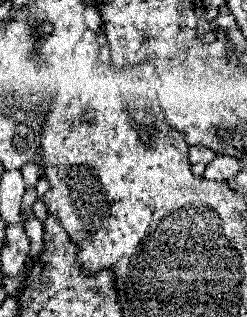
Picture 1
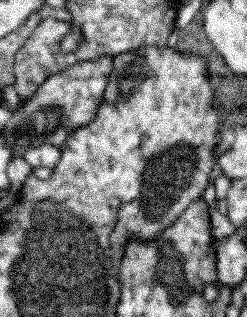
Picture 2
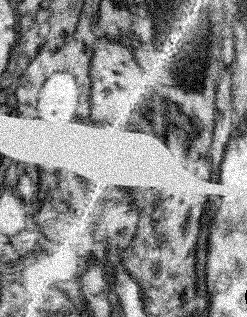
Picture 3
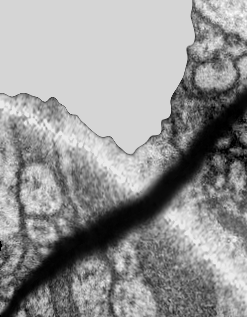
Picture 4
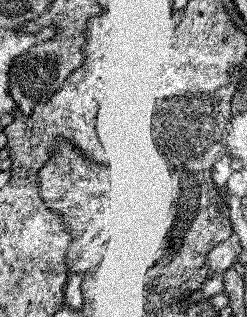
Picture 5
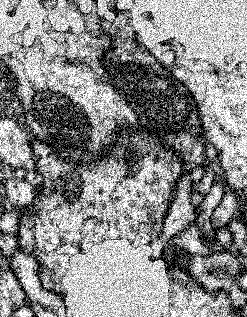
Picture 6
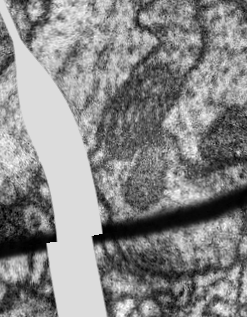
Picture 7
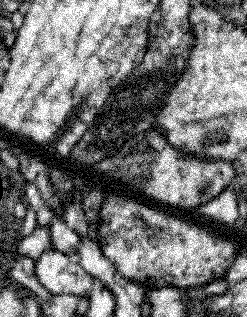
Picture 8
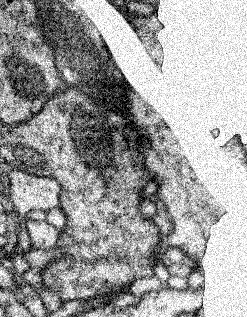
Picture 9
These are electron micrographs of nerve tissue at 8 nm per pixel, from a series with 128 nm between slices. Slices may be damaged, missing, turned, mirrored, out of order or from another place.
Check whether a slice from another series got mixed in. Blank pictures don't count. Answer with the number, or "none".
3

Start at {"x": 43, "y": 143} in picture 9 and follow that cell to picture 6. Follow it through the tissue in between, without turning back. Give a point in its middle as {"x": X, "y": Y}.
{"x": 91, "y": 224}

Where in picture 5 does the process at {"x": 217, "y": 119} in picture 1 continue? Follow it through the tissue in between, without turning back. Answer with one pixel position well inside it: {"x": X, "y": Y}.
{"x": 38, "y": 78}

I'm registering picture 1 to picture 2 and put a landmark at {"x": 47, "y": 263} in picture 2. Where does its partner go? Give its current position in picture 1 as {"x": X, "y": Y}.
{"x": 197, "y": 267}

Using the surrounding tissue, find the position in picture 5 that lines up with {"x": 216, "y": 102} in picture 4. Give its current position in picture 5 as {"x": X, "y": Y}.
{"x": 12, "y": 32}

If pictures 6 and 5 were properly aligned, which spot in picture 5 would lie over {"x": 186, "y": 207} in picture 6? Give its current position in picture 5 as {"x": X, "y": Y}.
{"x": 17, "y": 174}

